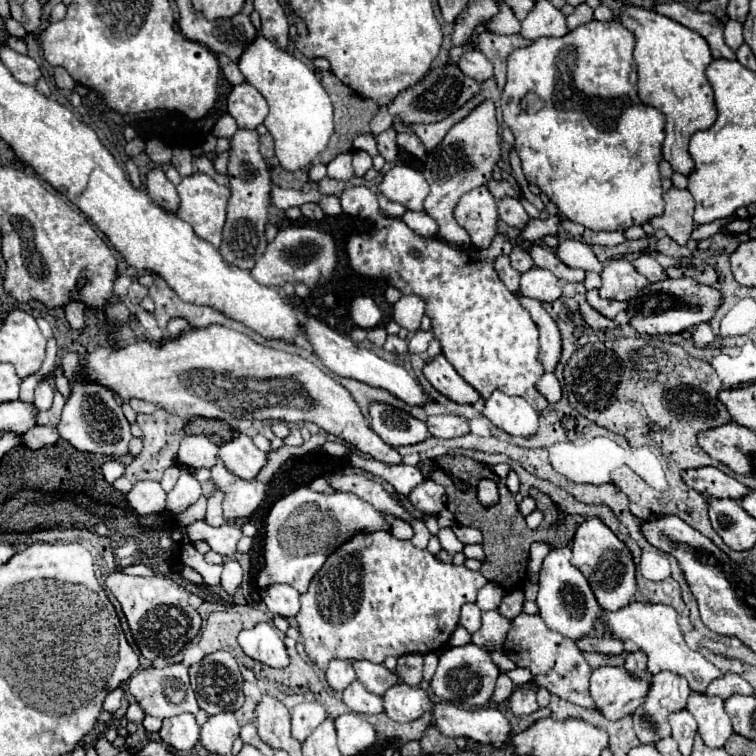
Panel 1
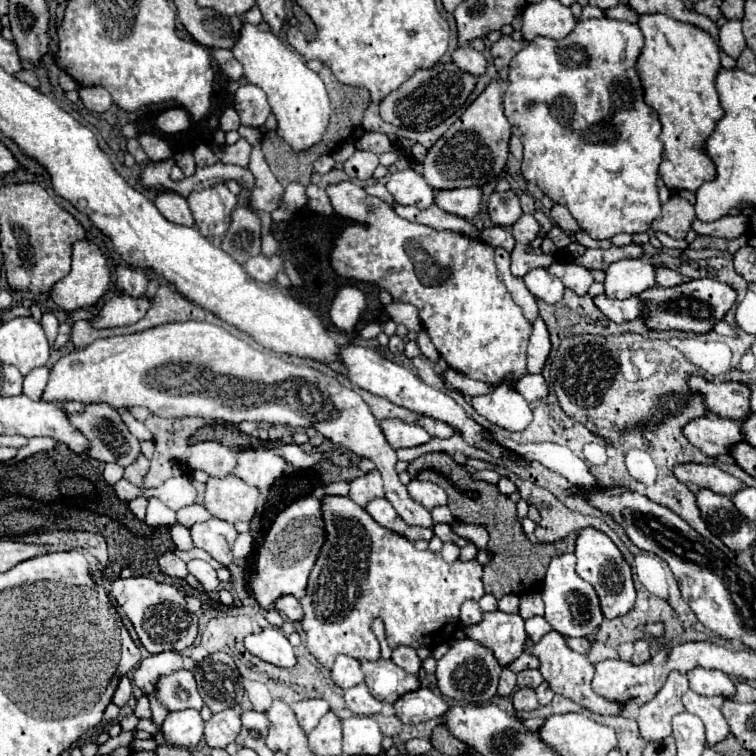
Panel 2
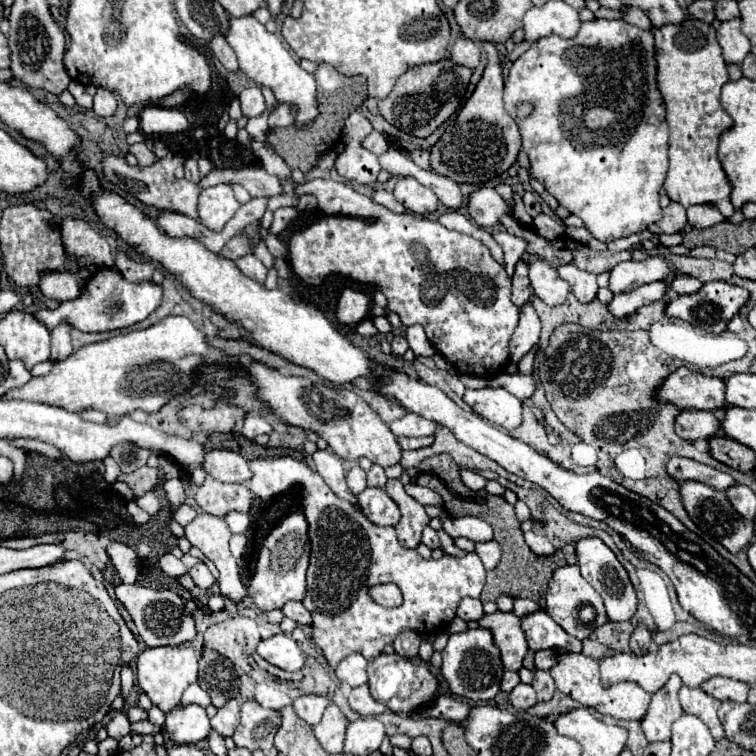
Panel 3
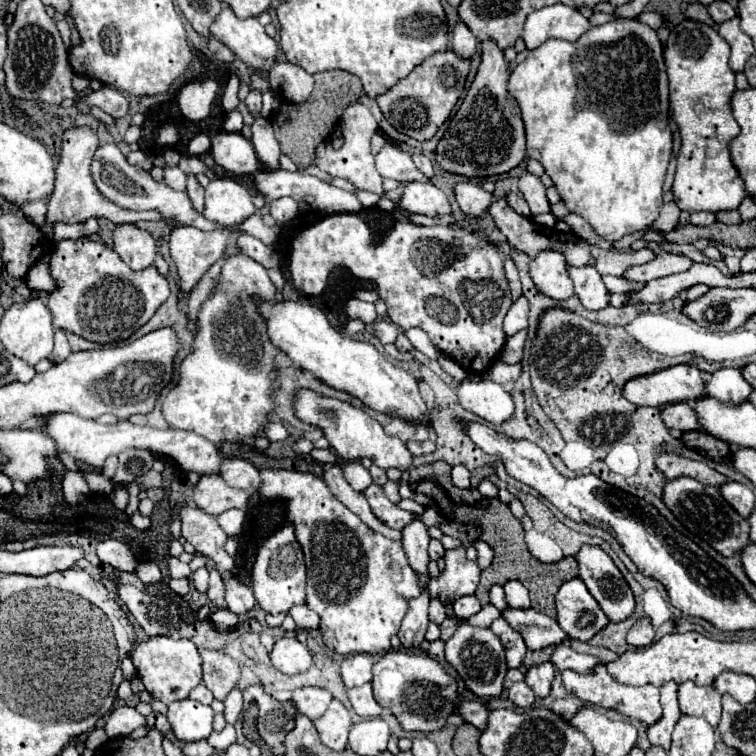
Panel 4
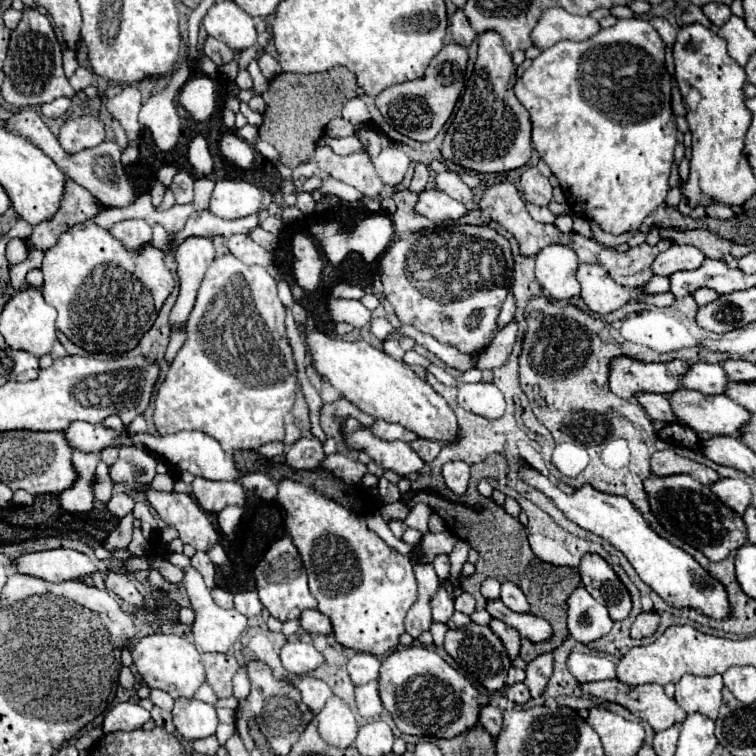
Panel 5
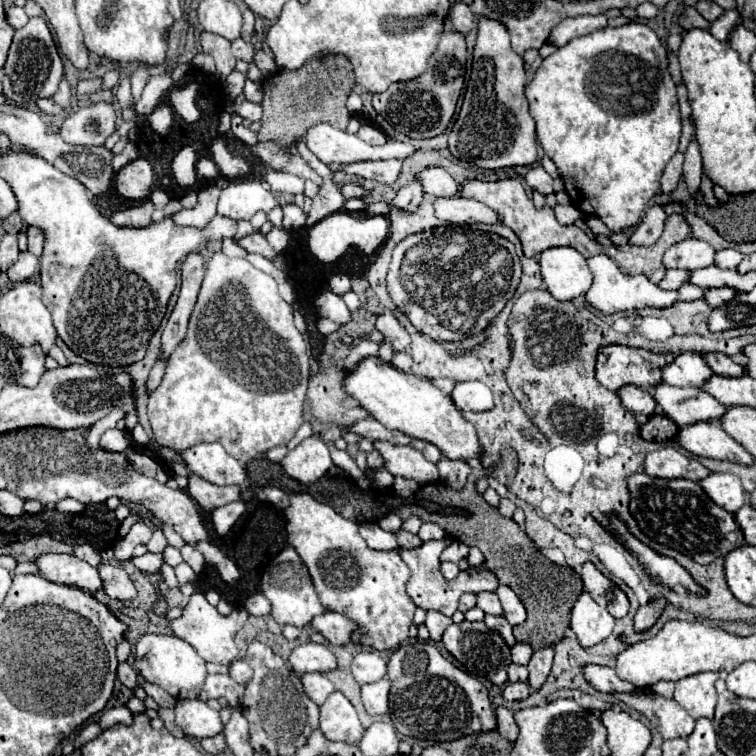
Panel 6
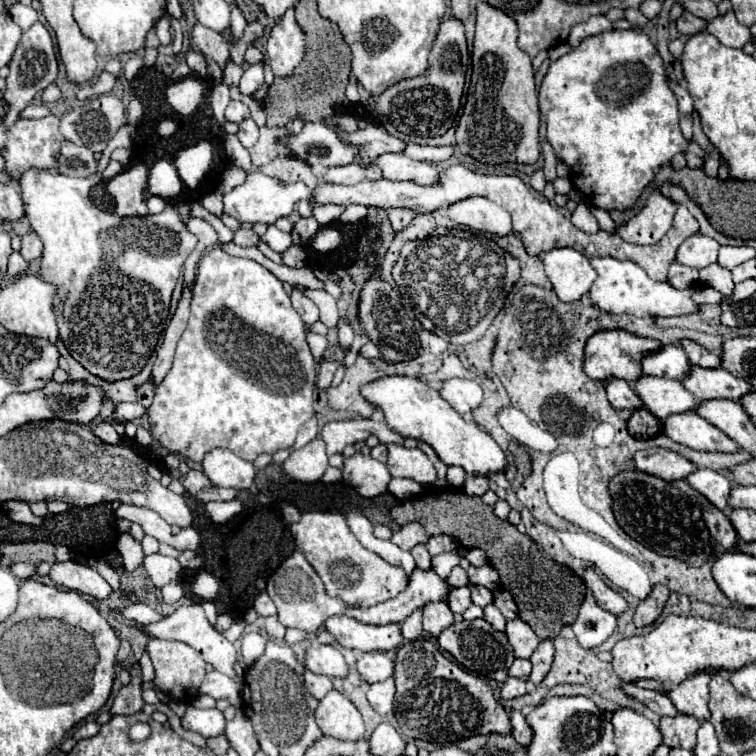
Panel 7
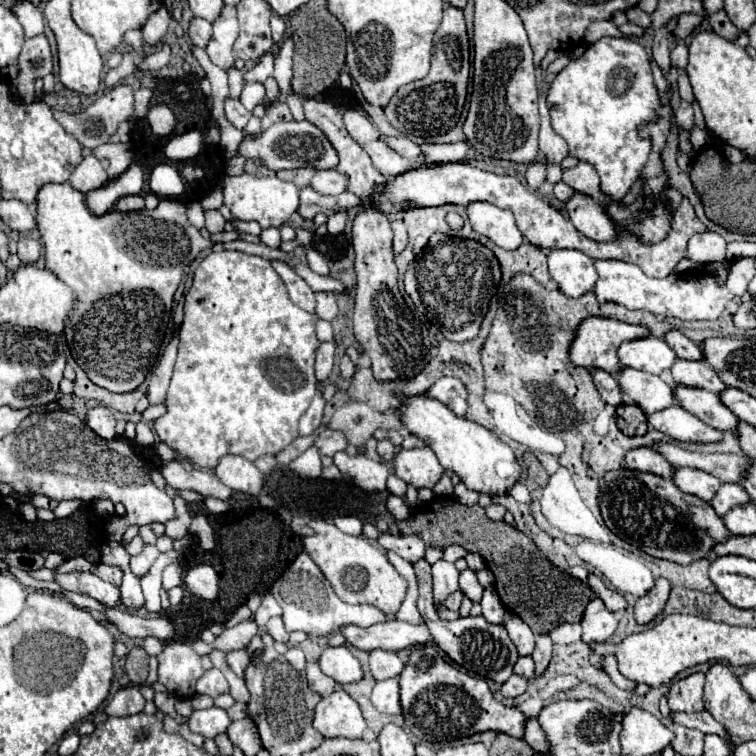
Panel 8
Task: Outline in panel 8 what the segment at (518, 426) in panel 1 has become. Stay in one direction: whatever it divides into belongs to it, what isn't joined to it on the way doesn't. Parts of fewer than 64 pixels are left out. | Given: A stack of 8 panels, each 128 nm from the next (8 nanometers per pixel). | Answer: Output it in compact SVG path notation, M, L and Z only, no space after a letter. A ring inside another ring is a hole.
M440 378L434 382L434 386L426 392L426 396L446 404L456 416L464 416L466 412L466 388L456 378Z

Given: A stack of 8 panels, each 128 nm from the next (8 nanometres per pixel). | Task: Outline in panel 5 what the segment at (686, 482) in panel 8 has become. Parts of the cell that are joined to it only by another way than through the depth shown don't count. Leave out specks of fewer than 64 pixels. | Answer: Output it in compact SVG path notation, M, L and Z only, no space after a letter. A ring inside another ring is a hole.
M718 478L710 490L718 496L722 504L732 508L736 514L742 514L750 506L750 488L740 478Z

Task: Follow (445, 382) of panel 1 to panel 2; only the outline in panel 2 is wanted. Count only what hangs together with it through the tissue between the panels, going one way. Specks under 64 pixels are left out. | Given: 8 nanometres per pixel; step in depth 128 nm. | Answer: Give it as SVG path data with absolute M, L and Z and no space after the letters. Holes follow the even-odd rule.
M448 370L444 374L444 382L448 388L460 392L460 394L466 394L466 396L478 396L478 394L488 394L492 392L492 386L480 382L480 380L472 380L456 370Z

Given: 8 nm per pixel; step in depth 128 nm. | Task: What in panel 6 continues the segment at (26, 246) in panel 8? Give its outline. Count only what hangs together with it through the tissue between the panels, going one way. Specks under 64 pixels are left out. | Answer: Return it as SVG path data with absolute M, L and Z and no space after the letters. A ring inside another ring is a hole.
M30 226L26 230L26 236L28 236L28 252L32 252L34 256L40 256L42 254L42 244L44 244L44 236L38 228Z

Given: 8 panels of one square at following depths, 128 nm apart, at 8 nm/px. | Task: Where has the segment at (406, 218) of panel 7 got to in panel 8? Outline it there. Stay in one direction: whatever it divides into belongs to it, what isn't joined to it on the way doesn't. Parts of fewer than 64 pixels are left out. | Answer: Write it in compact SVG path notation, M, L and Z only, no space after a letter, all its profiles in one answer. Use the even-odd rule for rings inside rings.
M396 220L396 222L392 222L392 230L394 230L394 254L400 254L408 244L406 226L402 220Z

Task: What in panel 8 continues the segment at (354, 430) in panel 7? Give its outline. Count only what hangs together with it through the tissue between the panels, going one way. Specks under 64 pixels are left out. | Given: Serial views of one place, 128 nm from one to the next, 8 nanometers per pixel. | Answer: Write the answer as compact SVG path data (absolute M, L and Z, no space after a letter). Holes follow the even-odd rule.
M330 428L320 432L320 436L314 442L314 446L320 450L322 456L334 456L338 450L344 450L346 444L348 442L346 442L344 434L338 430L330 430Z

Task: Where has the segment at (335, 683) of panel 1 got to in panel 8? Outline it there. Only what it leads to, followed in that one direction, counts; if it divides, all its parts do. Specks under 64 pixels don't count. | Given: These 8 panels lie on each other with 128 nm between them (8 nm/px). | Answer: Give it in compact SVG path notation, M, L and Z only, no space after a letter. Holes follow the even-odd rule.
M372 650L370 652L370 670L376 680L396 678L402 674L404 666L406 664L400 660L400 656L396 652L388 652L388 650Z

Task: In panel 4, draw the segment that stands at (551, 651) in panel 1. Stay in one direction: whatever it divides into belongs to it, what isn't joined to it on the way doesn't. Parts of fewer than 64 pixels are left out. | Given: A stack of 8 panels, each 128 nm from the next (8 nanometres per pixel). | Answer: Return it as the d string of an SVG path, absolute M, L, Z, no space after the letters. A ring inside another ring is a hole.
M596 666L596 670L592 674L578 674L578 672L572 672L572 670L564 670L562 672L562 682L564 682L564 688L578 696L580 700L584 702L592 702L592 704L598 704L598 706L604 706L604 708L614 708L634 720L640 720L648 726L656 724L660 718L662 718L662 704L660 704L660 688L656 686L626 686L626 684L620 684L616 678L612 678L608 674L608 670L604 666Z

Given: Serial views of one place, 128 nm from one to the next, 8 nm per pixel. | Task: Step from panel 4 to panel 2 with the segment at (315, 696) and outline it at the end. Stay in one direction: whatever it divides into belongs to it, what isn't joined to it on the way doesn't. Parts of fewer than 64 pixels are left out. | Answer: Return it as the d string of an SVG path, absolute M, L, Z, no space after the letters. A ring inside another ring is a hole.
M302 700L292 704L292 710L304 732L312 732L320 722L320 718L330 710L330 706L326 700Z

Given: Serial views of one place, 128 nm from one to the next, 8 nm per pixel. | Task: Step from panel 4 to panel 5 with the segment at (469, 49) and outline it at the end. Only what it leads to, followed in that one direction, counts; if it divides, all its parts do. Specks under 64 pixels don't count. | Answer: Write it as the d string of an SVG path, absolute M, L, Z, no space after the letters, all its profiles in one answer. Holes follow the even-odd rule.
M460 8L452 16L452 38L454 38L454 42L458 42L462 46L468 46L476 38L476 32L470 26L470 20L466 18L466 14Z

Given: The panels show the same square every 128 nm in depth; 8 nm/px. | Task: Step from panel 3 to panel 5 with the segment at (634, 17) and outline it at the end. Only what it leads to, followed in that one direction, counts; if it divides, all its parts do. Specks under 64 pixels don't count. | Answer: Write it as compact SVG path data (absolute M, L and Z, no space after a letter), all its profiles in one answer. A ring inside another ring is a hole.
M654 18L654 20L652 20L652 26L656 28L656 32L660 34L660 38L662 38L662 42L664 42L666 46L672 46L672 44L676 42L676 30L668 24L668 20L664 20L664 18Z

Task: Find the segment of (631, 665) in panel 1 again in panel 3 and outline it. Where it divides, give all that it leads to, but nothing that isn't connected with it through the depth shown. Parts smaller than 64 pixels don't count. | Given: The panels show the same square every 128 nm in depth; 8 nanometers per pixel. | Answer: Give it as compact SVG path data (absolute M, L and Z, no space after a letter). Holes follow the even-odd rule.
M638 626L630 636L630 648L634 654L644 654L652 648L652 632L646 626Z

